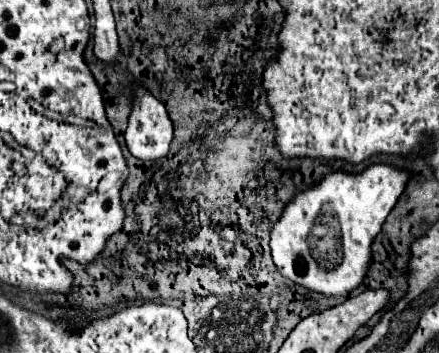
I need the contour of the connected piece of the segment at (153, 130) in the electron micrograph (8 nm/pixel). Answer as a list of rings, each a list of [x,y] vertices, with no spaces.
[[[143,87],[135,93],[133,113],[125,131],[125,143],[133,157],[141,161],[153,161],[165,157],[173,139],[173,125],[165,111],[165,105],[157,101]]]

